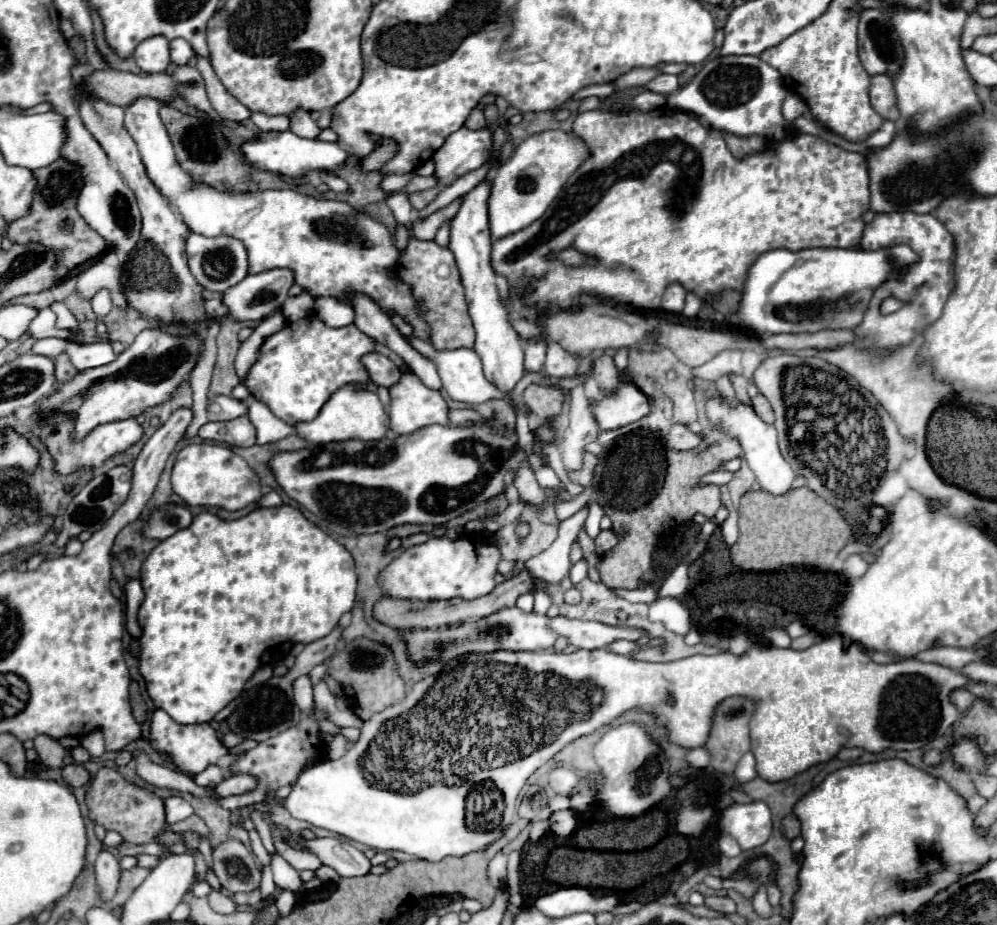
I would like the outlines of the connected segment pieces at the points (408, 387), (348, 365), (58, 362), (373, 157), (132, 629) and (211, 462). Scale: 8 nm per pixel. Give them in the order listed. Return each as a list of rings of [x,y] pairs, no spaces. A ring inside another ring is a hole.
[[[403,374],[401,382],[389,388],[391,392],[391,430],[397,436],[411,434],[429,424],[449,426],[449,406],[439,394],[431,390],[415,374]]]
[[[309,314],[265,338],[257,352],[257,362],[249,368],[243,384],[277,418],[295,426],[297,422],[313,420],[337,388],[353,386],[365,390],[369,372],[361,364],[361,356],[373,350],[375,340],[365,336],[355,324],[329,328],[317,314]]]
[[[61,354],[61,356],[55,358],[55,366],[57,366],[57,382],[59,384],[71,380],[77,374],[77,370],[71,366],[71,362],[69,362],[69,358],[65,354]]]
[[[383,140],[381,148],[377,148],[375,152],[371,152],[363,162],[361,168],[363,170],[381,170],[381,166],[395,154],[395,146],[389,140]]]
[[[129,580],[127,586],[125,586],[125,596],[127,596],[127,630],[133,638],[139,638],[141,634],[141,628],[137,624],[137,610],[139,610],[139,604],[143,602],[143,590],[141,590],[141,584],[139,580]]]
[[[189,444],[177,452],[173,474],[173,490],[189,506],[217,506],[225,510],[239,510],[261,498],[261,486],[257,474],[247,462],[231,448],[219,444]]]

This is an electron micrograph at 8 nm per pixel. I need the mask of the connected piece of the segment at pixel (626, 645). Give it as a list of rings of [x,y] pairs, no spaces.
[[[619,640],[619,642],[613,642],[611,646],[609,646],[615,654],[621,654],[621,656],[635,656],[635,644],[633,642],[627,642],[627,640]]]

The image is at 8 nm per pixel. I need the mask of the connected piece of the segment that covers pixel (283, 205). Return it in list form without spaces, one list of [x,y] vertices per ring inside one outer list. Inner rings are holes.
[[[137,98],[125,108],[125,128],[139,148],[149,178],[161,194],[179,208],[185,224],[193,232],[239,238],[249,252],[249,272],[259,274],[273,268],[291,268],[295,272],[295,282],[314,298],[335,296],[349,302],[345,296],[349,288],[371,296],[385,312],[399,312],[419,338],[429,338],[429,326],[419,318],[409,286],[387,276],[387,270],[393,268],[399,258],[399,250],[383,224],[345,202],[315,200],[295,190],[227,194],[205,184],[191,186],[189,174],[183,172],[175,160],[171,138],[159,118],[159,106],[161,104],[153,98]]]

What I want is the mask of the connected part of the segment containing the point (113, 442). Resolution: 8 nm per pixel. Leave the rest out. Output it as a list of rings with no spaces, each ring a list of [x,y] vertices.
[[[53,414],[53,416],[45,418],[45,420],[33,422],[33,432],[39,436],[39,440],[47,446],[47,450],[55,458],[55,470],[61,472],[61,474],[69,474],[69,472],[73,472],[77,468],[99,466],[107,458],[111,458],[113,454],[123,452],[123,450],[127,450],[129,446],[133,446],[135,442],[141,440],[141,426],[135,422],[135,418],[97,426],[87,438],[83,438],[79,442],[71,440],[71,430],[73,430],[73,422],[67,416],[61,416],[61,414]]]

